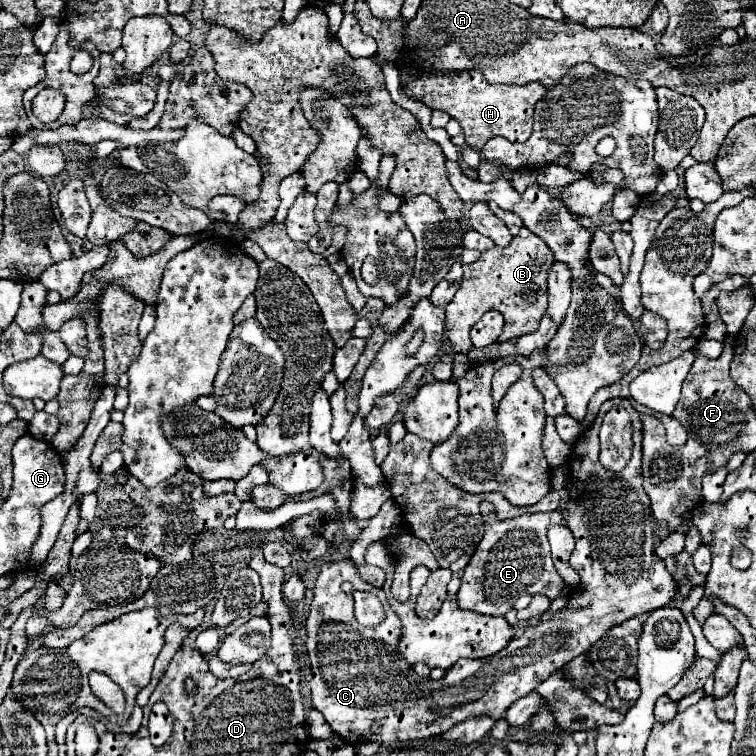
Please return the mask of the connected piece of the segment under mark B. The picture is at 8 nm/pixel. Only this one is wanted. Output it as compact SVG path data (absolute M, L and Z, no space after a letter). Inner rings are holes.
M522 227L520 235L512 239L508 247L494 247L480 255L476 263L464 265L460 289L446 307L446 335L456 353L468 353L472 347L470 329L488 309L496 309L504 315L506 325L498 341L510 341L538 329L540 319L548 307L546 277L554 263L554 255L542 239Z

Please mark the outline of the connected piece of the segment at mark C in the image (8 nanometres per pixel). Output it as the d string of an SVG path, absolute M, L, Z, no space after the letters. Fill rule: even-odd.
M614 397L608 399L592 423L576 441L568 465L570 465L570 479L578 487L578 481L582 483L580 495L576 501L568 501L564 507L564 519L568 529L572 531L576 539L576 549L570 557L572 569L580 575L578 591L570 593L570 601L564 609L556 611L552 619L540 621L534 627L528 627L522 637L516 637L506 649L502 649L494 657L486 659L460 659L456 665L452 665L446 675L438 681L428 681L422 679L414 673L412 665L402 659L402 655L396 649L396 643L402 635L402 623L398 623L398 615L392 611L388 605L388 599L382 589L376 589L362 581L358 577L356 565L352 561L338 561L338 563L324 563L320 569L320 575L316 579L314 587L314 599L312 599L312 609L306 621L306 647L308 647L308 659L310 659L310 669L312 669L312 707L318 709L330 729L342 737L346 743L364 743L364 741L376 741L376 743L396 743L396 741L414 741L414 739L428 739L434 735L442 735L444 731L452 729L456 723L462 723L470 717L478 715L490 715L494 719L502 719L506 709L520 699L522 695L534 691L538 683L550 677L556 669L562 669L566 663L570 663L574 657L586 653L586 647L590 647L594 641L598 641L610 627L624 623L636 615L650 613L654 609L666 607L678 593L678 583L674 583L674 577L666 571L666 565L658 561L654 555L654 533L658 523L652 517L650 509L650 499L644 493L642 487L642 421L638 411L630 405L628 399ZM612 407L624 407L630 417L632 417L632 459L620 473L610 473L598 463L598 429L602 425L602 419L606 411ZM344 583L350 583L354 591L370 591L376 593L376 597L382 601L386 609L386 619L378 627L364 627L356 621L354 617L354 597L352 593L346 593L342 589ZM372 725L380 725L380 733L372 733Z

